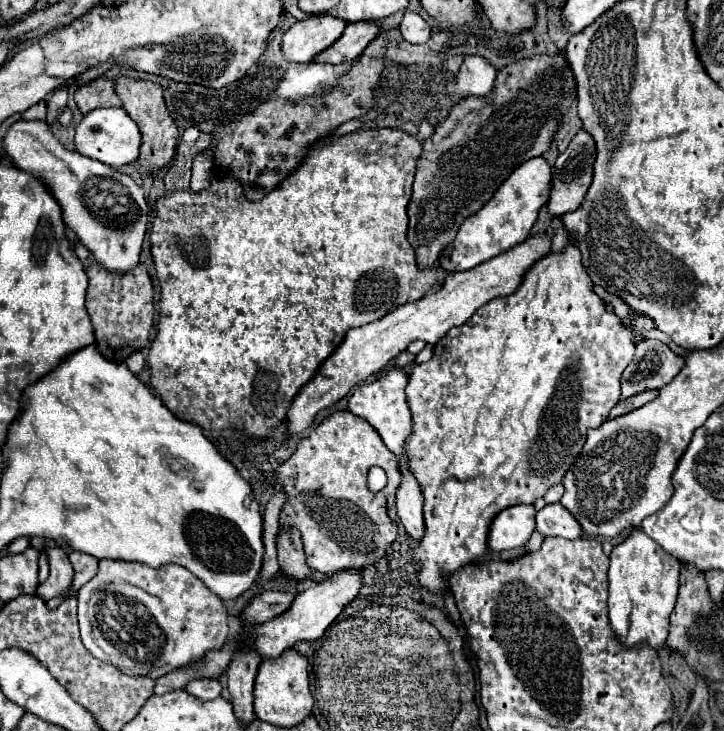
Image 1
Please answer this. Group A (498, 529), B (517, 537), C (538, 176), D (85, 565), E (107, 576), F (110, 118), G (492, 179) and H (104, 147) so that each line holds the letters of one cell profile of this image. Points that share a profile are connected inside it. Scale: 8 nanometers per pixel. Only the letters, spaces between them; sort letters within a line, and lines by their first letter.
A B
C
D
E
F H
G

